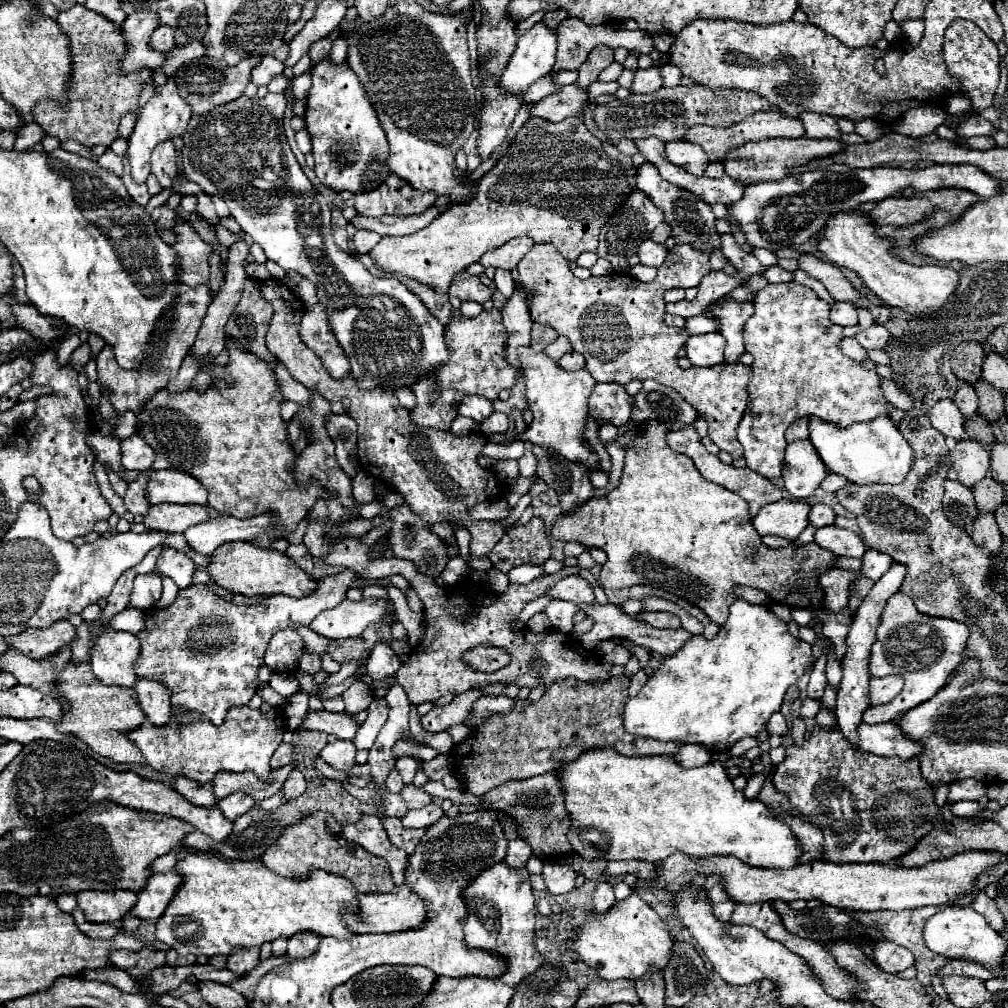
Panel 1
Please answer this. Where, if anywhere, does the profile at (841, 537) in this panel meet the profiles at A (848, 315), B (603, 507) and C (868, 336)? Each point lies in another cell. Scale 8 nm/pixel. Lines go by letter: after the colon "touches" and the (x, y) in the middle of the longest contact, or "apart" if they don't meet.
A: apart
B: touches (825, 549)
C: apart

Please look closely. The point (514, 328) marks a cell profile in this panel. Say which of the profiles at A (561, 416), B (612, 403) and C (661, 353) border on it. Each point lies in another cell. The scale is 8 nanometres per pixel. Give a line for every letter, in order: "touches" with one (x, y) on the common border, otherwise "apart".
A: touches (518, 355)
B: apart
C: touches (529, 314)

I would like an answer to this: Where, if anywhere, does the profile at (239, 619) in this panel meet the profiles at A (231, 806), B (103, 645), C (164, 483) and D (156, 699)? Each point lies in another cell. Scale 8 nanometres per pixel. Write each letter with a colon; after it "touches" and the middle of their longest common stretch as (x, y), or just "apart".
A: apart
B: touches (137, 656)
C: apart
D: touches (165, 685)

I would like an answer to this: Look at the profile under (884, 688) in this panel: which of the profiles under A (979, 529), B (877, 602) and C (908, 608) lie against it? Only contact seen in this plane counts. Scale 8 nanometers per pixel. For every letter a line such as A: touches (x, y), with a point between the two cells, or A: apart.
A: apart
B: touches (868, 691)
C: touches (897, 694)

